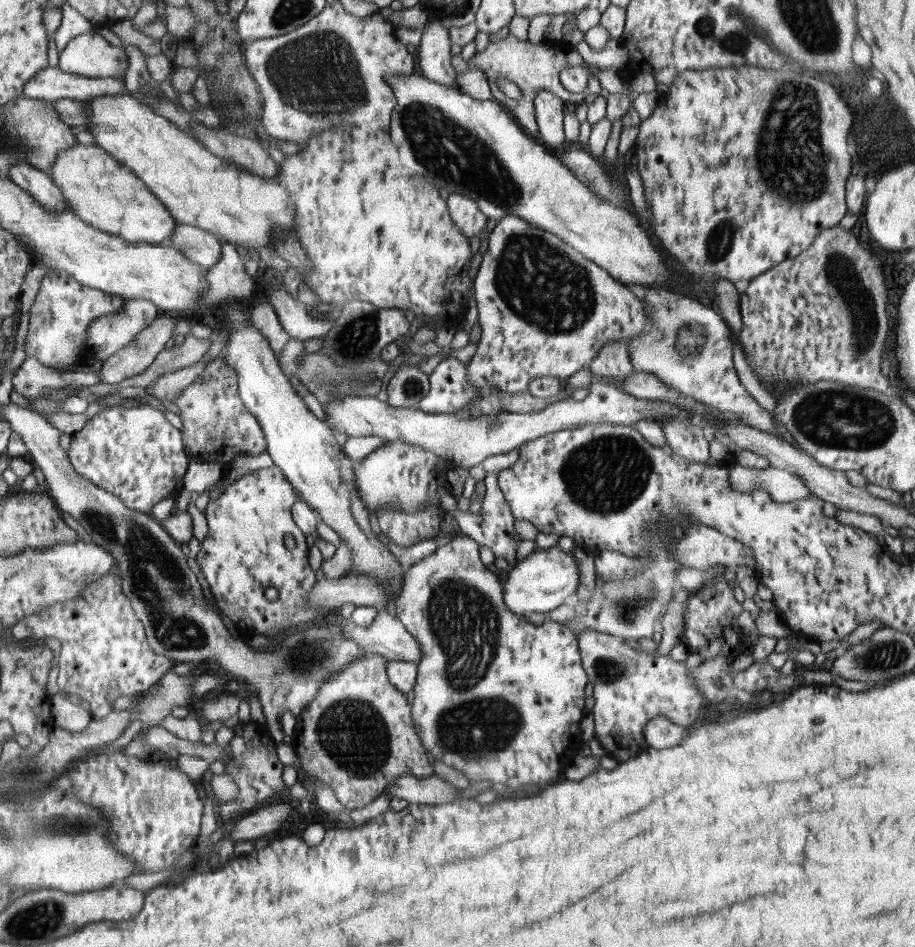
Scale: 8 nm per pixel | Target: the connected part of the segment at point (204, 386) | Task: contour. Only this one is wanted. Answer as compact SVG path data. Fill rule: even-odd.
M216 357L190 384L180 392L174 404L179 408L185 453L199 463L228 466L237 456L258 456L265 453L268 443L257 416L242 403L238 375L225 360ZM204 378L204 383L198 383Z

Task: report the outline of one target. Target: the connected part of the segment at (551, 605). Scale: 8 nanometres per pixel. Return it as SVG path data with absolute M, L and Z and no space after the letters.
M558 546L545 550L536 549L524 560L517 561L504 572L505 603L514 614L542 612L548 614L562 606L567 596L577 592L581 580L579 562L571 553L562 551Z

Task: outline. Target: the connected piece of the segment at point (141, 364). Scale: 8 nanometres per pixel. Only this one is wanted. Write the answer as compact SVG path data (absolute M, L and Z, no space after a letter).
M161 314L137 334L136 340L110 355L98 372L100 382L116 384L125 378L142 374L159 352L175 342L175 319L174 314Z

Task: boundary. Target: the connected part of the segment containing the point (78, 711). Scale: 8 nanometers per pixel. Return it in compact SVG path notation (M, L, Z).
M62 692L54 694L54 718L58 718L58 726L68 731L84 731L92 718L90 709L84 704L73 704Z

